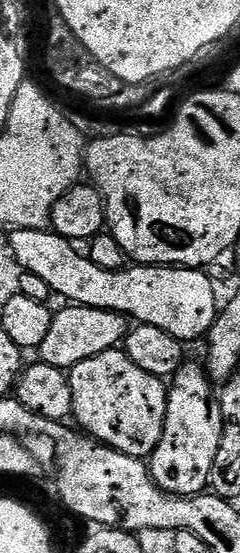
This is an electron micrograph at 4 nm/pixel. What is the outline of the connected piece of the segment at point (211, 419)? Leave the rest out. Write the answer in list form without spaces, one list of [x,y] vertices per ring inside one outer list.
[[[187,362],[172,377],[166,397],[166,421],[160,446],[148,458],[150,476],[173,496],[200,496],[207,491],[212,462],[222,441],[222,401],[201,363]]]

